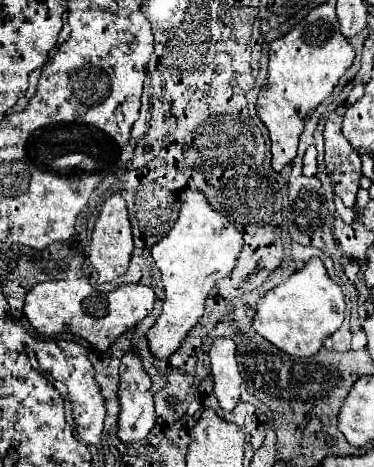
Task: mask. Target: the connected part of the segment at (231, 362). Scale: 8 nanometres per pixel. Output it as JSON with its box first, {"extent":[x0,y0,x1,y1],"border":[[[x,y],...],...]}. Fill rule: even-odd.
{"extent":[209,339,241,411],"border":[[[215,339],[209,349],[211,373],[215,379],[215,397],[221,409],[231,411],[241,401],[241,373],[237,367],[237,345],[231,339]]]}

